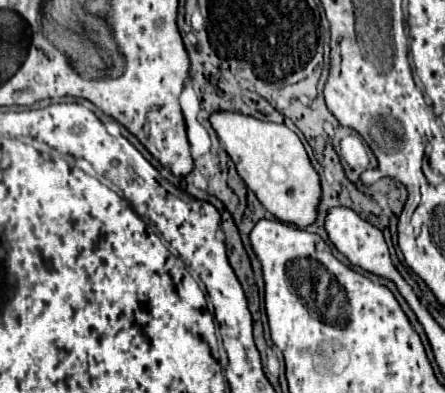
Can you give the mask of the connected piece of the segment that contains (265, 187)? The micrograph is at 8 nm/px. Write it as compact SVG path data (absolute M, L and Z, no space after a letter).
M216 112L210 116L210 122L220 138L220 144L234 160L238 174L268 212L298 228L306 228L318 220L318 206L322 198L320 176L314 170L302 140L288 126L262 122L236 112Z

